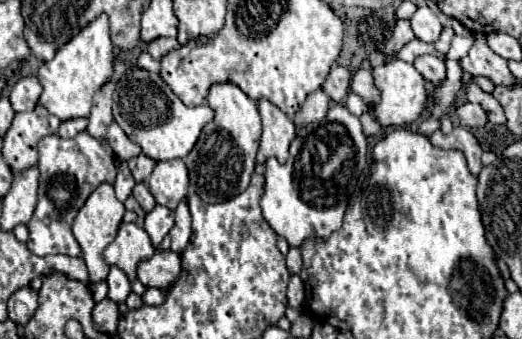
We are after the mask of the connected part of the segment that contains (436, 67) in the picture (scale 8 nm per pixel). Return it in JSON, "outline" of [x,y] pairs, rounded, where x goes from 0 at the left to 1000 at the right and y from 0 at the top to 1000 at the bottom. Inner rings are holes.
{"outline":[[[805,162],[793,174],[793,198],[808,215],[808,227],[824,245],[839,245],[854,227],[854,192],[835,162]]]}

